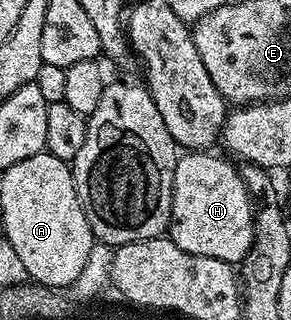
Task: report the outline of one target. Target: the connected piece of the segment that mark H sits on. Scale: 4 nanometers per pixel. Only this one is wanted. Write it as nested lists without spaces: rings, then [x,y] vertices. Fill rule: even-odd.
[[[187,152],[180,157],[173,180],[173,196],[171,197],[171,225],[169,237],[185,252],[193,256],[213,256],[217,260],[225,260],[232,264],[242,263],[249,252],[255,235],[255,212],[253,200],[243,183],[242,173],[234,170],[215,152]]]

